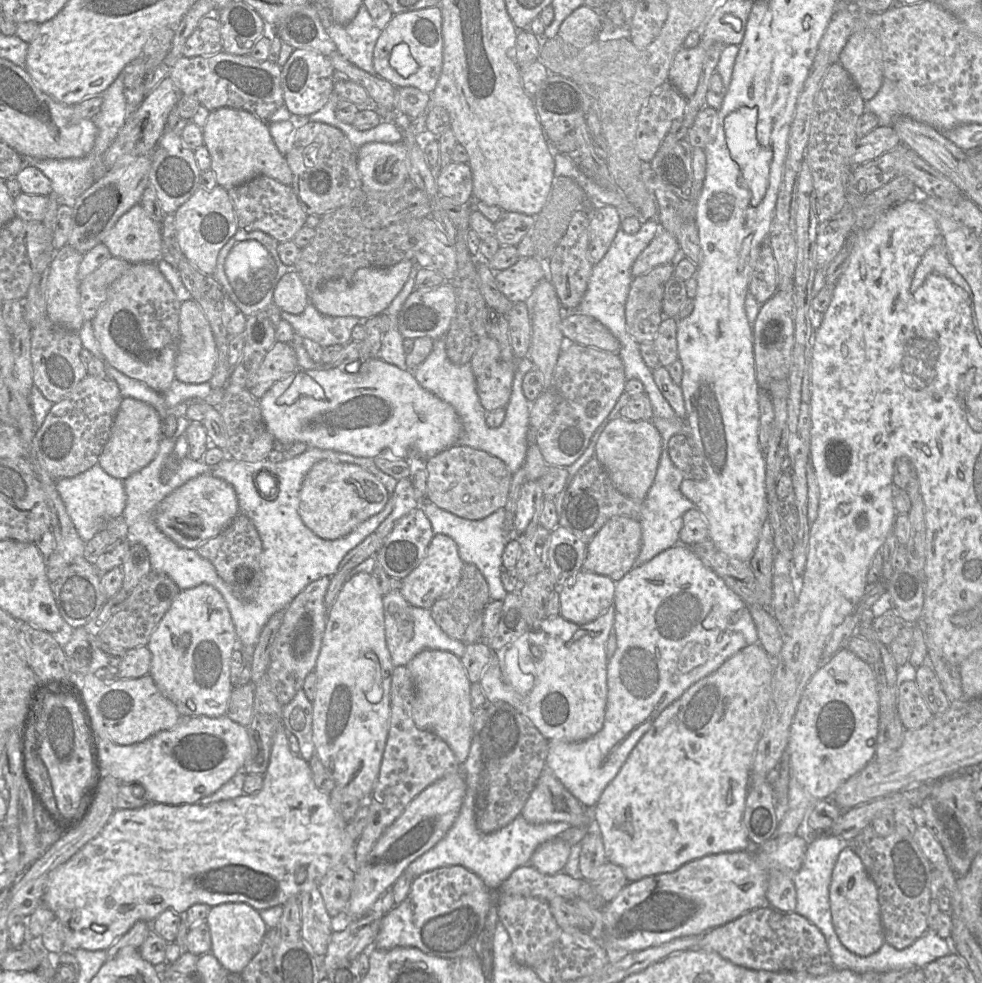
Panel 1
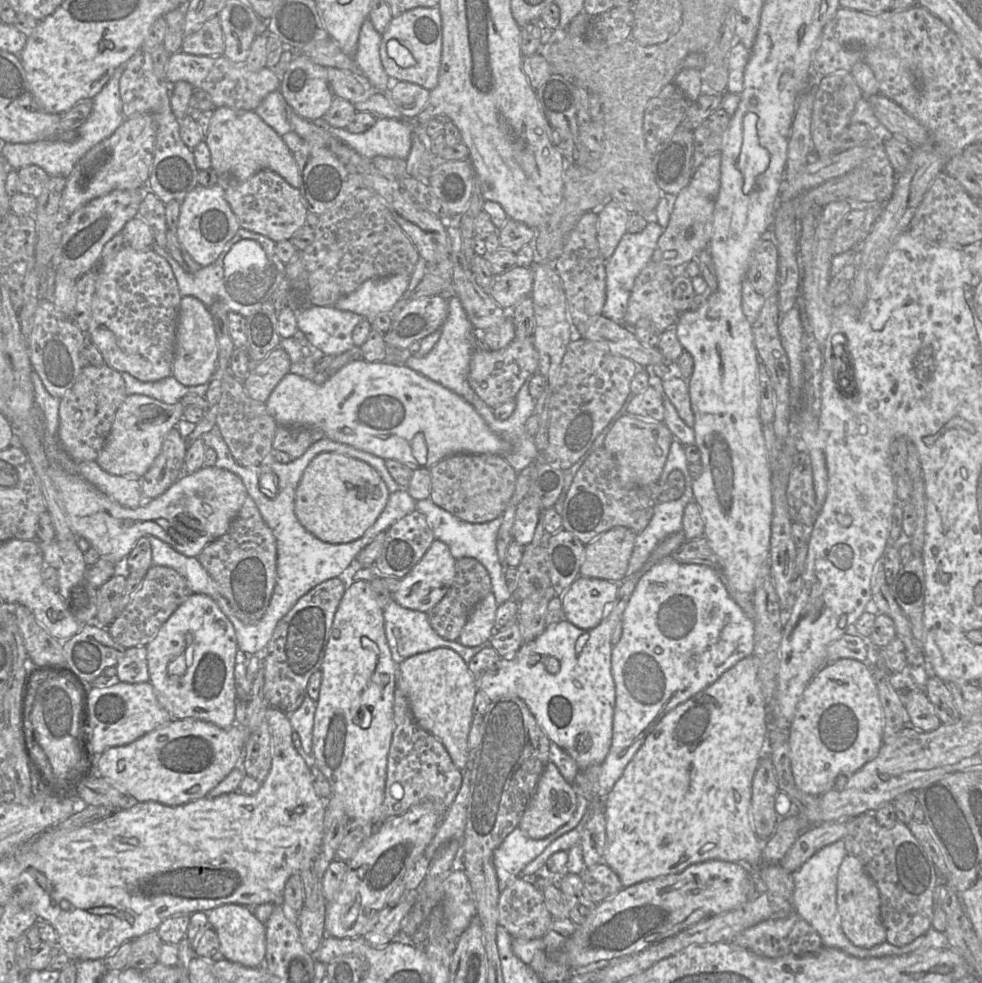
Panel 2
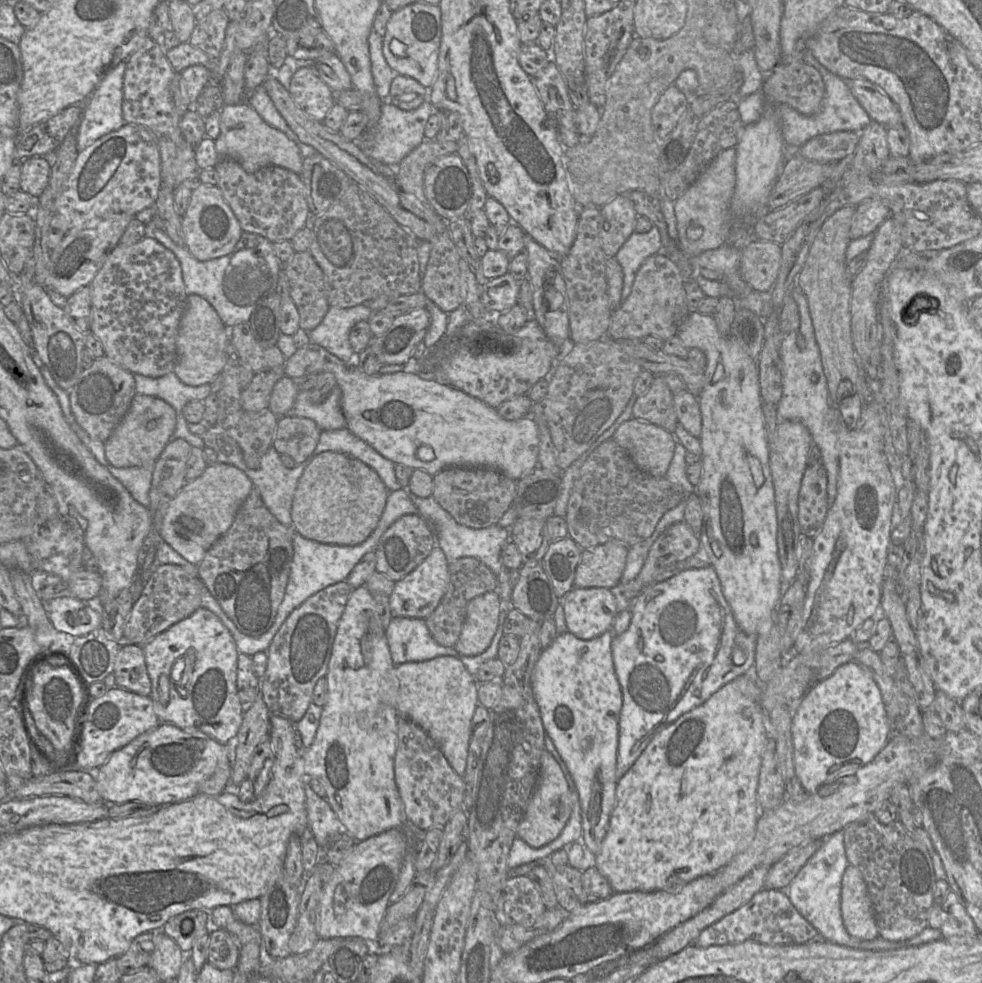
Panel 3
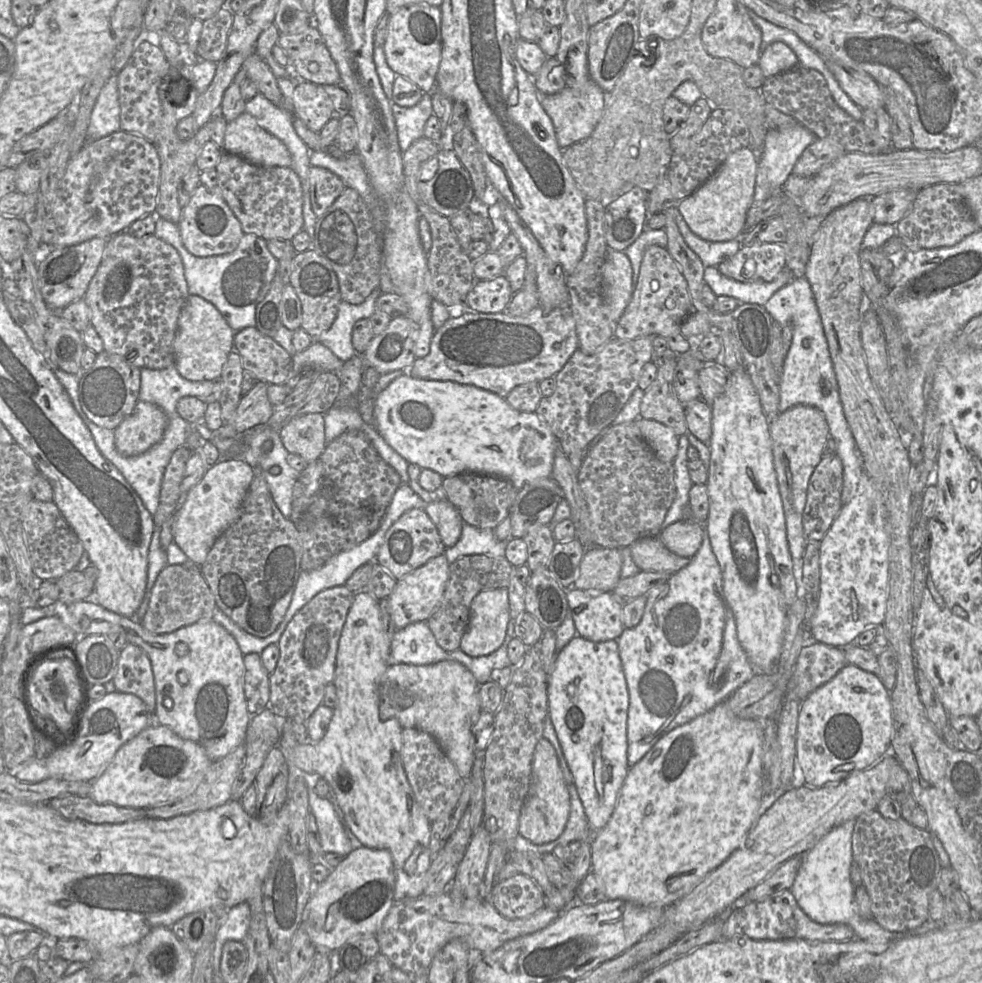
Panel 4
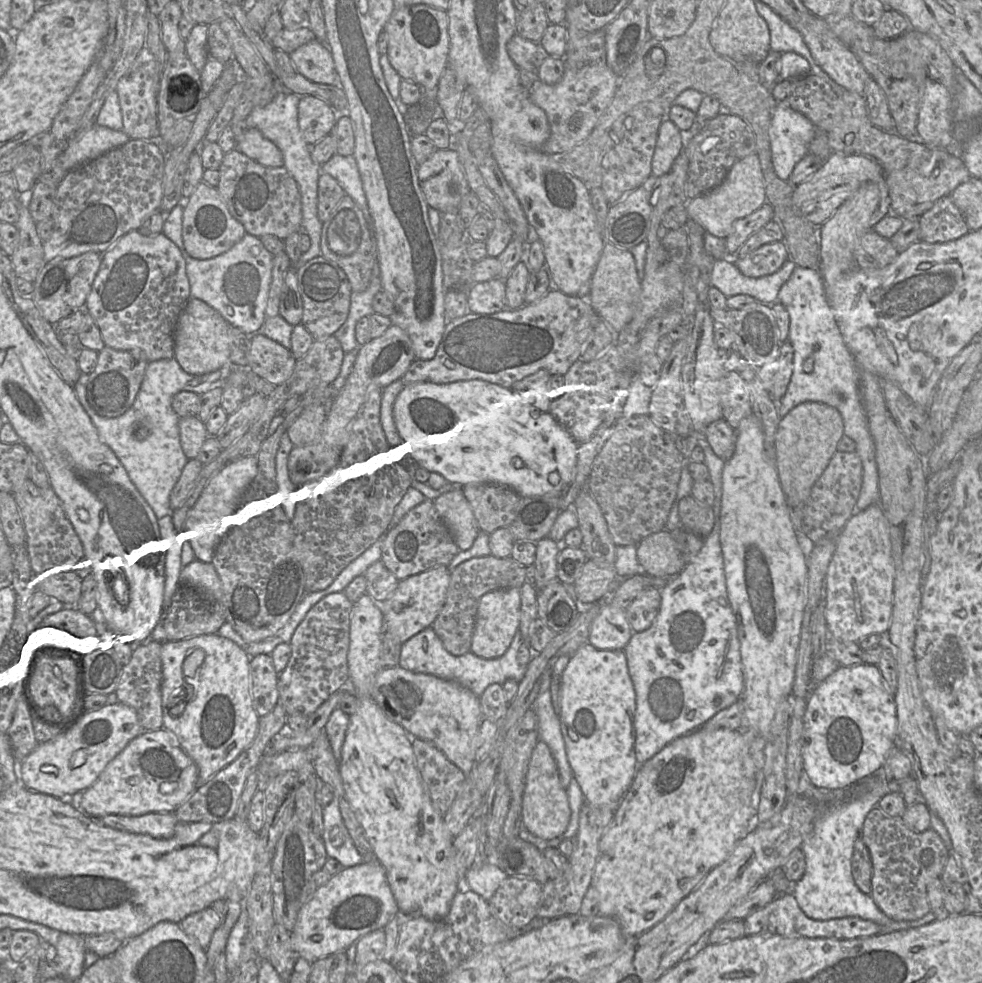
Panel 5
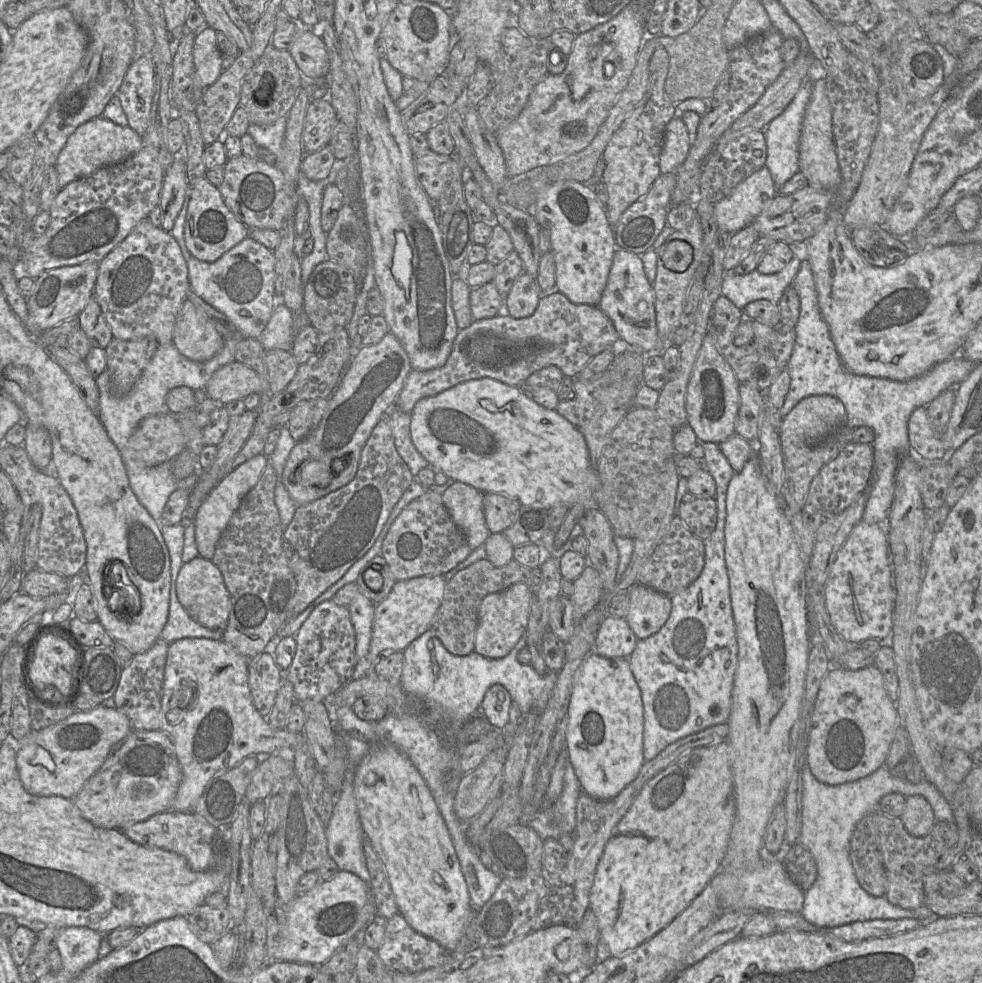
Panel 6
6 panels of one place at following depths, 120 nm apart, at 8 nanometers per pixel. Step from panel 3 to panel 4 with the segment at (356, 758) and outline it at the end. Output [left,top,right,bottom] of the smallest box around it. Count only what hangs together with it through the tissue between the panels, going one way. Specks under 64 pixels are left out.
[293,590,432,903]

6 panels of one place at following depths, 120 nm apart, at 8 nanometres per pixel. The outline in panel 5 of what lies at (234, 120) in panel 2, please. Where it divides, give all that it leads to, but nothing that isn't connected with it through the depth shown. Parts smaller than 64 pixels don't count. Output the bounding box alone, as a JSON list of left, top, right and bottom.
[235,128,284,167]

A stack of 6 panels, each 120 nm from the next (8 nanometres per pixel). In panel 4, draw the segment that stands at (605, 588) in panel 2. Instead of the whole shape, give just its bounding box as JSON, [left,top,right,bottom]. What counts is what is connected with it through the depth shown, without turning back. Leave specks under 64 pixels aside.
[564,586,625,642]

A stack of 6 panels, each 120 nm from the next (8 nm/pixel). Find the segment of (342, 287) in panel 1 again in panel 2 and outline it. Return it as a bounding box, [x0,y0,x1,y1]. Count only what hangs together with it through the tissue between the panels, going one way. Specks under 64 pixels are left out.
[334,274,411,319]

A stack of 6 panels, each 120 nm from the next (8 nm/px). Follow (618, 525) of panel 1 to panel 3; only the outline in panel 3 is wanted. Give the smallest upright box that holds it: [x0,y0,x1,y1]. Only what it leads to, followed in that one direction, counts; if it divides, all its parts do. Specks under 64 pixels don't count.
[574,540,630,588]

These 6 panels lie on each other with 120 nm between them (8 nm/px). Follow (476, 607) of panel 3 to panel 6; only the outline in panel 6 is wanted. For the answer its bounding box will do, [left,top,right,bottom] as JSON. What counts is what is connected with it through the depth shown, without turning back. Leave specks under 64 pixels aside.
[475,582,531,659]

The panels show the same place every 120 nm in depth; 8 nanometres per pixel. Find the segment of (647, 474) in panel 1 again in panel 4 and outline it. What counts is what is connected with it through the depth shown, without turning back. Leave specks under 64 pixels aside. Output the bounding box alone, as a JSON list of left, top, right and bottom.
[635,417,678,462]

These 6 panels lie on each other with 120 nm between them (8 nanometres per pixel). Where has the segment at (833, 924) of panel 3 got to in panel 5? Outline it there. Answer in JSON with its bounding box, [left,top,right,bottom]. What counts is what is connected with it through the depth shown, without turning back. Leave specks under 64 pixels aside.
[792,771,936,932]

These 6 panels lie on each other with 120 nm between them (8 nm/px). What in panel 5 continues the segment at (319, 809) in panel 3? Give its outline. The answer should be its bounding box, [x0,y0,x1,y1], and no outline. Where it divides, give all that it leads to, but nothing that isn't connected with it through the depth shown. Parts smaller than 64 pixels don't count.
[322,798,363,868]

